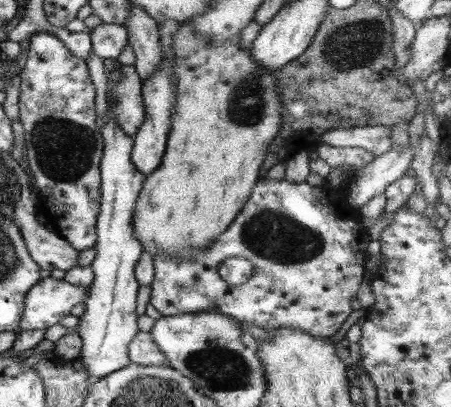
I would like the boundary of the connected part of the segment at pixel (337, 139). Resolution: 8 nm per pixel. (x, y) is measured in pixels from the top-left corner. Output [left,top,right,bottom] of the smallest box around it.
[321,125,393,158]

